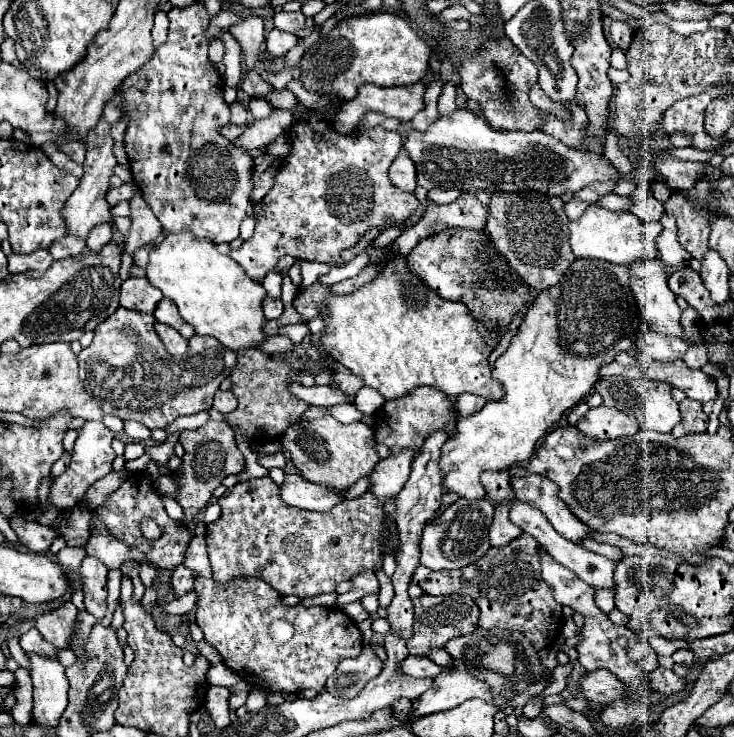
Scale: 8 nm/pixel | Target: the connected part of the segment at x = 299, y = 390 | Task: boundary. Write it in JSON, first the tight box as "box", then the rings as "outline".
{"box":[289,382,345,406],"outline":[[[291,382],[289,390],[293,396],[297,396],[299,400],[305,400],[311,406],[335,406],[335,404],[343,404],[345,396],[341,390],[333,390],[331,386],[303,386],[299,382]]]}

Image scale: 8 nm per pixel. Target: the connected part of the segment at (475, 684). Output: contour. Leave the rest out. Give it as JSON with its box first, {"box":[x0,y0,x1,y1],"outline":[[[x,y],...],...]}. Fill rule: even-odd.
{"box":[413,670,493,718],"outline":[[[445,670],[435,678],[435,684],[427,692],[423,692],[423,696],[419,696],[419,700],[415,702],[413,718],[455,708],[471,698],[481,698],[485,702],[491,702],[493,694],[489,684],[475,678],[467,670],[465,672]]]}

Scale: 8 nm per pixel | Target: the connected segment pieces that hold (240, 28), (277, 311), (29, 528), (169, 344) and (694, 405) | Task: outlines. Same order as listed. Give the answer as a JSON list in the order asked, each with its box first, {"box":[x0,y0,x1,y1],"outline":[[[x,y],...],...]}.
[{"box":[229,16,265,72],"outline":[[[249,16],[241,20],[237,26],[229,26],[229,32],[239,40],[245,56],[245,70],[251,72],[255,68],[255,52],[261,52],[265,40],[263,20],[257,16]]]},{"box":[263,296,283,320],"outline":[[[267,296],[263,303],[263,313],[267,320],[278,319],[283,309],[281,299],[273,299]]]},{"box":[9,516,57,552],"outline":[[[21,516],[9,518],[9,524],[15,530],[19,542],[23,546],[27,546],[31,552],[47,552],[51,540],[57,536],[53,532],[53,528],[43,526],[39,522],[29,522],[29,520],[21,518]]]},{"box":[155,322,189,356],"outline":[[[155,322],[155,332],[163,340],[163,344],[165,344],[165,348],[167,348],[169,354],[173,354],[173,356],[185,354],[185,350],[187,350],[189,344],[187,344],[187,340],[179,332],[175,332],[175,328],[171,328],[167,324],[161,324],[161,322]]]},{"box":[673,398,709,436],"outline":[[[685,398],[681,404],[681,424],[673,428],[673,436],[685,436],[685,434],[699,434],[699,432],[707,432],[707,424],[709,424],[709,418],[707,414],[703,412],[701,404],[691,400],[691,398]]]}]

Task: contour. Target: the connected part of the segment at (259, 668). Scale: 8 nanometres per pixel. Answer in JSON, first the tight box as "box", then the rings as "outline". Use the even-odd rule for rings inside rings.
{"box":[183,536,363,692],"outline":[[[205,536],[191,538],[183,564],[195,572],[195,620],[205,640],[219,650],[223,662],[253,688],[265,692],[299,692],[313,688],[323,692],[337,664],[343,658],[359,656],[363,650],[361,632],[339,608],[287,606],[279,598],[279,592],[259,578],[243,576],[227,584],[215,582],[207,558]]]}

